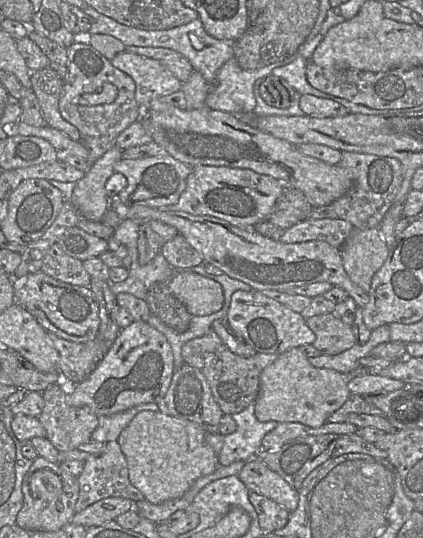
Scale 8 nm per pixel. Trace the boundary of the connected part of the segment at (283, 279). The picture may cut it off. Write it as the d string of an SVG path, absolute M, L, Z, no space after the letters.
M142 205L128 206L127 219L160 221L175 227L189 244L209 262L231 278L238 279L253 290L280 291L318 282L328 282L345 290L357 306L364 308L368 293L356 285L344 270L341 251L327 242L312 240L283 243L259 234L253 227L237 227L210 215L192 215L184 211L153 208Z

